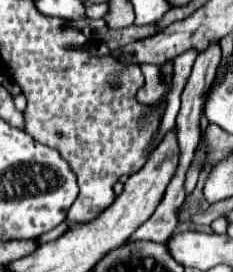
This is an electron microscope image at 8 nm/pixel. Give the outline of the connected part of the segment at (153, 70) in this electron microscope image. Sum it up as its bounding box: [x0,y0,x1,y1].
[135,63,165,105]

